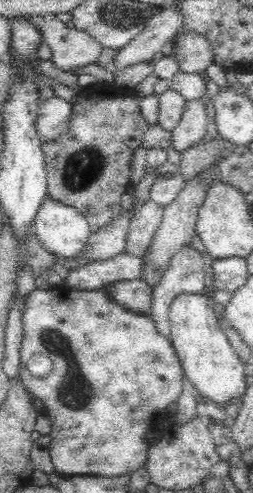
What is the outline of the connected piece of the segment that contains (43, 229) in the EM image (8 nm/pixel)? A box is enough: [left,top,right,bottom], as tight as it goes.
[33,198,94,260]

